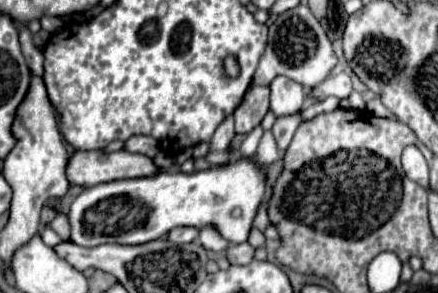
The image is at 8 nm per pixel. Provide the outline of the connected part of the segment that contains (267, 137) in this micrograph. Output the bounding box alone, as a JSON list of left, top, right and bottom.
[255,132,281,168]

